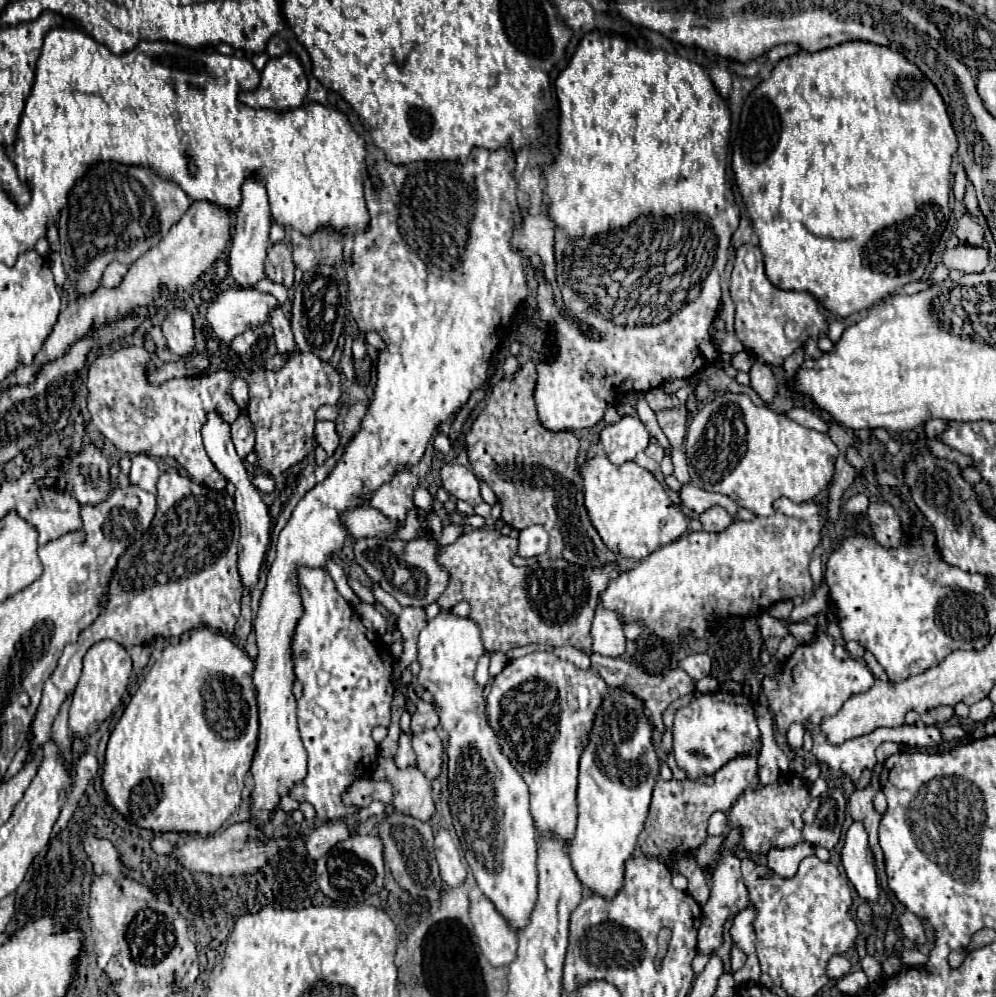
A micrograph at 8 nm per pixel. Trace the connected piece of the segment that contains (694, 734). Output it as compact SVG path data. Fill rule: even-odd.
M705 693L693 699L687 707L675 713L673 721L673 755L677 765L689 779L701 775L713 775L729 759L741 753L759 751L759 729L753 713L753 705L745 695L737 693Z

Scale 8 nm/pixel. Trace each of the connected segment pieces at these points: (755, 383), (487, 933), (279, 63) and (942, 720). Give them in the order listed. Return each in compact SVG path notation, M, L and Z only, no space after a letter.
M757 359L757 361L753 363L751 371L749 371L749 377L751 377L751 387L755 389L755 393L757 393L763 401L771 403L773 397L777 395L777 381L775 381L775 375L773 375L773 371L769 369L769 365L765 365L763 361Z
M481 897L469 905L471 923L479 939L481 953L493 967L503 967L515 959L517 951L517 931L511 923L495 909L495 905Z
M281 55L267 61L257 91L241 93L239 101L253 109L289 111L301 107L305 95L307 77L301 61L295 55Z
M935 707L923 715L925 725L945 725L953 717L953 707Z

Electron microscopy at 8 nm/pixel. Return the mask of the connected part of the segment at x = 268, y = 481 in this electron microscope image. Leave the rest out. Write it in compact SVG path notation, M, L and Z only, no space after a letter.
M259 474L254 477L252 484L261 492L261 493L271 493L275 489L274 481L265 474Z

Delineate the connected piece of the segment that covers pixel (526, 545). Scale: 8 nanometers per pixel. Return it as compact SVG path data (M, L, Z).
M531 525L523 531L519 531L519 555L523 559L537 557L547 551L547 531L541 525Z

